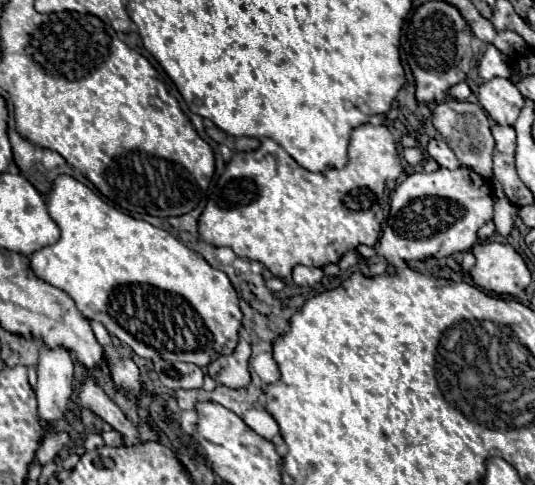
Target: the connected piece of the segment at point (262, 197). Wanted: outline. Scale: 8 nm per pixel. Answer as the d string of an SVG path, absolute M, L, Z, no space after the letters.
M364 123L360 127L356 127L352 131L352 139L350 139L350 161L346 167L342 169L326 169L324 173L312 173L304 167L300 167L276 141L272 139L262 139L262 145L256 149L256 151L250 151L250 153L236 153L232 157L232 161L226 165L226 171L220 175L220 179L216 181L214 189L212 189L212 195L206 203L206 209L200 217L200 225L198 225L198 231L200 231L200 237L210 243L210 245L216 245L216 247L230 247L238 257L246 257L246 259L256 259L260 261L262 265L268 267L268 271L276 277L290 277L292 269L296 265L308 265L308 267L324 267L328 263L338 263L340 257L350 251L350 249L356 249L358 245L368 245L368 247L374 247L378 237L380 237L380 223L384 219L384 207L390 203L390 191L396 183L396 179L402 175L402 165L400 165L400 157L398 157L398 147L396 147L396 139L394 135L388 131L388 127L380 125L380 127L374 127L370 123Z

